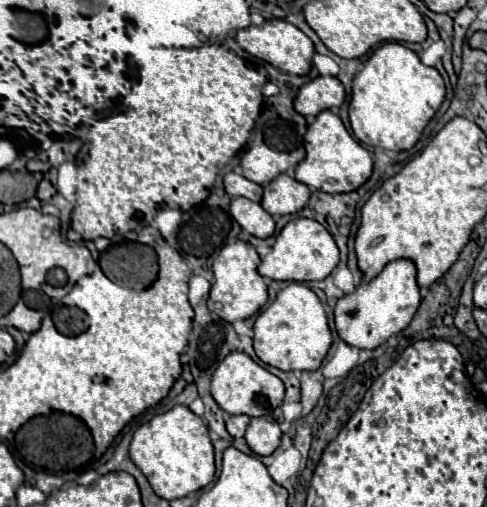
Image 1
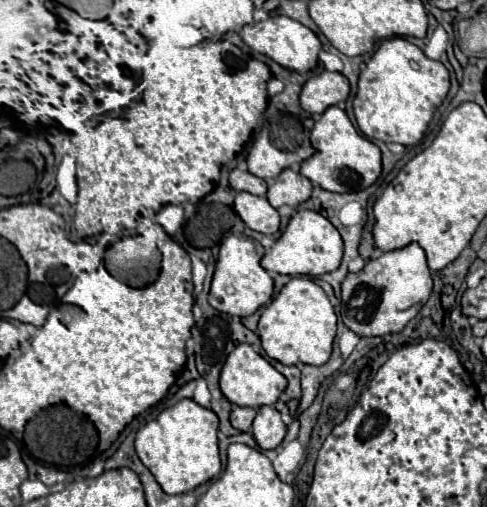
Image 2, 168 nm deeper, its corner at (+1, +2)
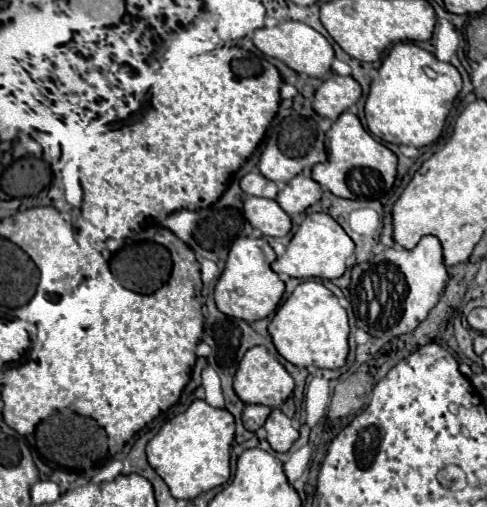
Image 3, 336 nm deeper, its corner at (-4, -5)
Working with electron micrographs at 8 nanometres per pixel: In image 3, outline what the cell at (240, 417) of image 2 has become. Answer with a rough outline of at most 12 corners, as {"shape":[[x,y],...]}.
{"shape":[[246,405],[242,423],[248,431],[258,431],[270,413],[264,405]]}

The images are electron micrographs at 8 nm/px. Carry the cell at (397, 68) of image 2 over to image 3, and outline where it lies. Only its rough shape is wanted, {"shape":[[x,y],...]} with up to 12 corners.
{"shape":[[414,42],[384,57],[364,105],[384,143],[426,147],[460,89]]}

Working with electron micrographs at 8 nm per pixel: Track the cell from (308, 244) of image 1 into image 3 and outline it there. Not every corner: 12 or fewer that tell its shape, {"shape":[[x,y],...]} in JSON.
{"shape":[[310,213],[274,273],[338,279],[354,253],[346,231]]}

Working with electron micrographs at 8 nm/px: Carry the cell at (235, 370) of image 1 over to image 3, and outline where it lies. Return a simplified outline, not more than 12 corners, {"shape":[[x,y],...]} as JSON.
{"shape":[[252,347],[234,375],[246,405],[280,407],[294,379],[268,353]]}

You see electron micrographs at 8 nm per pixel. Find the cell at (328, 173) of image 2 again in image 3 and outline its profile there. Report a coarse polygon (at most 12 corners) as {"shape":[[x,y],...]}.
{"shape":[[344,111],[312,179],[336,197],[378,199],[396,155]]}

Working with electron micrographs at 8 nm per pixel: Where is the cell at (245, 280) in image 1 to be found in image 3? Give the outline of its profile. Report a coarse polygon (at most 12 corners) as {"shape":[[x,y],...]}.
{"shape":[[266,239],[228,251],[216,307],[246,323],[280,305],[284,283],[270,269]]}

